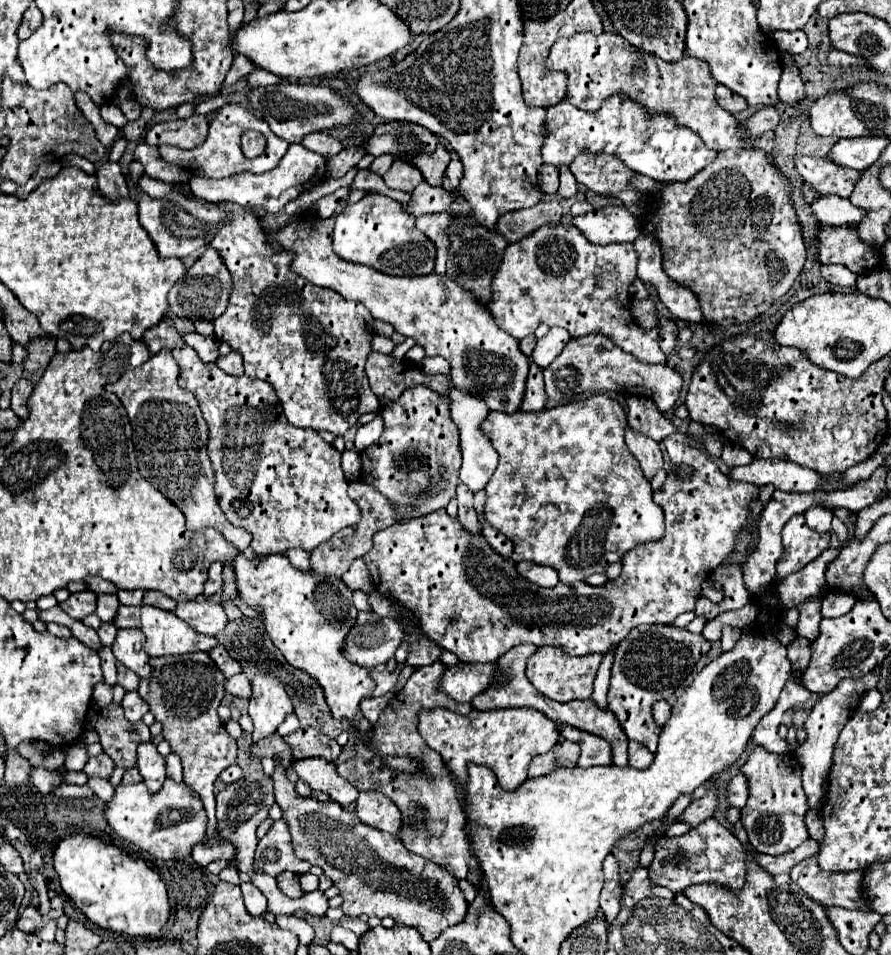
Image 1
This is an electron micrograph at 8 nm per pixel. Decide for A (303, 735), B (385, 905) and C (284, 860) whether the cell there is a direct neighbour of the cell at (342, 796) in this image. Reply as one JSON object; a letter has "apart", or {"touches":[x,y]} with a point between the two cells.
{"A":{"touches":[313,757]},"B":{"touches":[337,802]},"C":"apart"}

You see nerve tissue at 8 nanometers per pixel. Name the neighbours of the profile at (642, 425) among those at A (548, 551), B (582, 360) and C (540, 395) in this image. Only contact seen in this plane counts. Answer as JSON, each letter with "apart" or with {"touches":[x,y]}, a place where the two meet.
{"A":{"touches":[627,417]},"B":{"touches":[650,399]},"C":"apart"}

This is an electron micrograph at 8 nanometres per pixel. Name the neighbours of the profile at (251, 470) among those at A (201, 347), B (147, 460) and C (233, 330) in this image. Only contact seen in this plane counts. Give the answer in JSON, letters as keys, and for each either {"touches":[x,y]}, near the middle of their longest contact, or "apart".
{"A":{"touches":[198,354]},"B":{"touches":[207,452]},"C":{"touches":[280,403]}}

